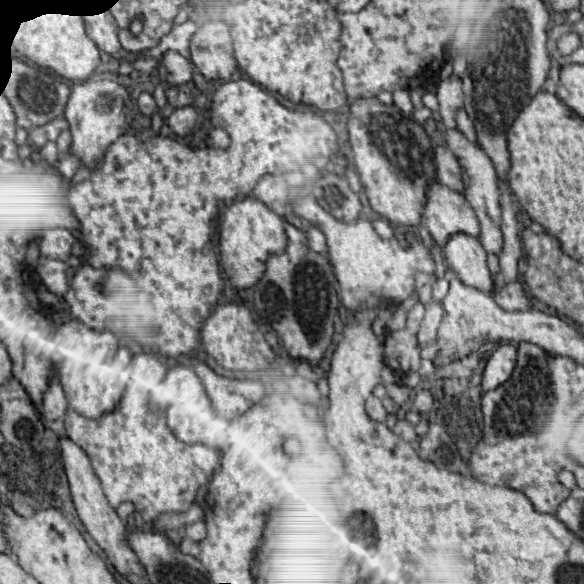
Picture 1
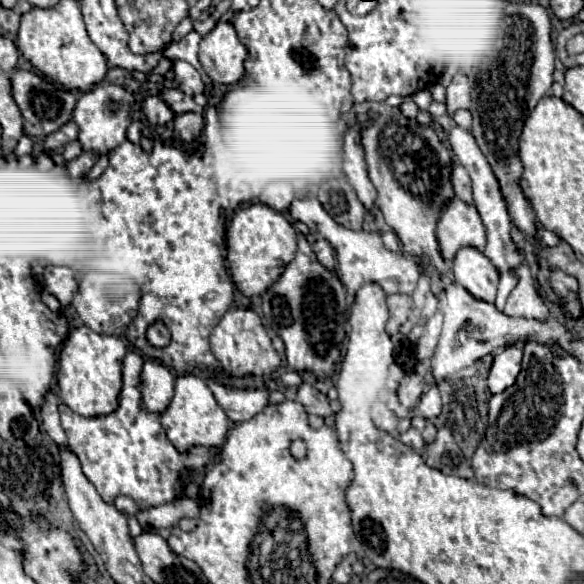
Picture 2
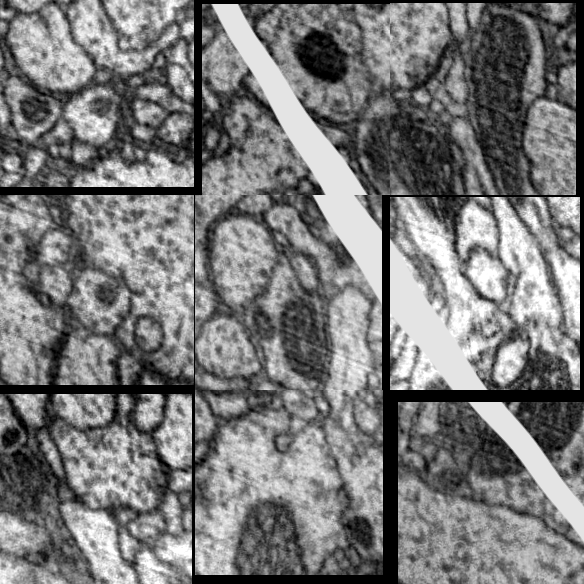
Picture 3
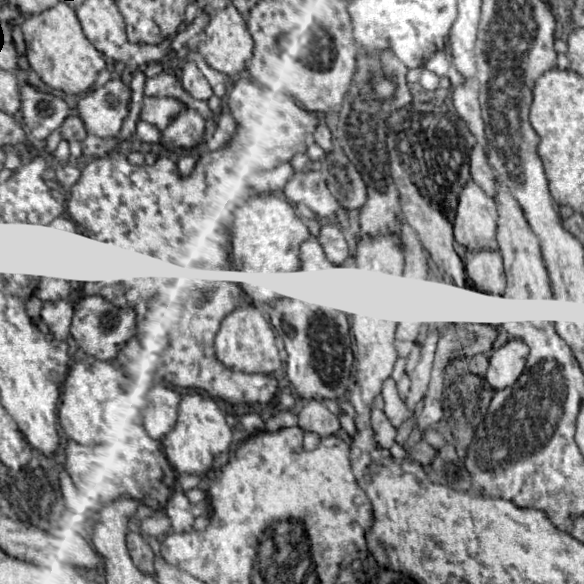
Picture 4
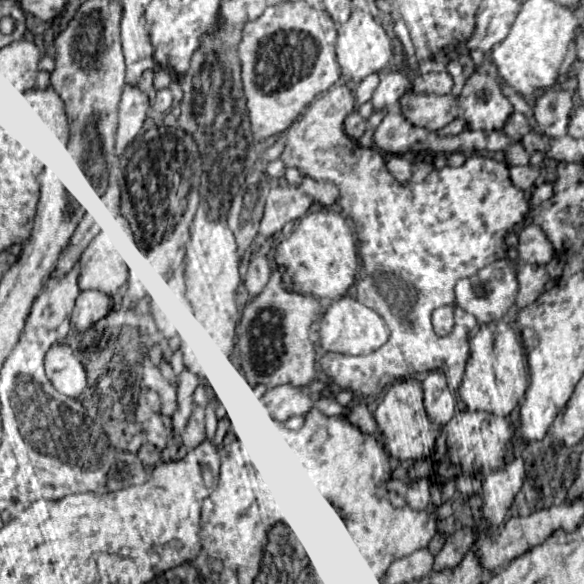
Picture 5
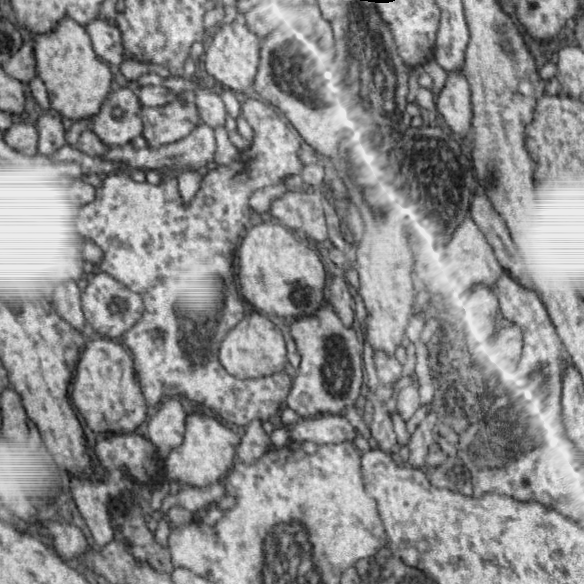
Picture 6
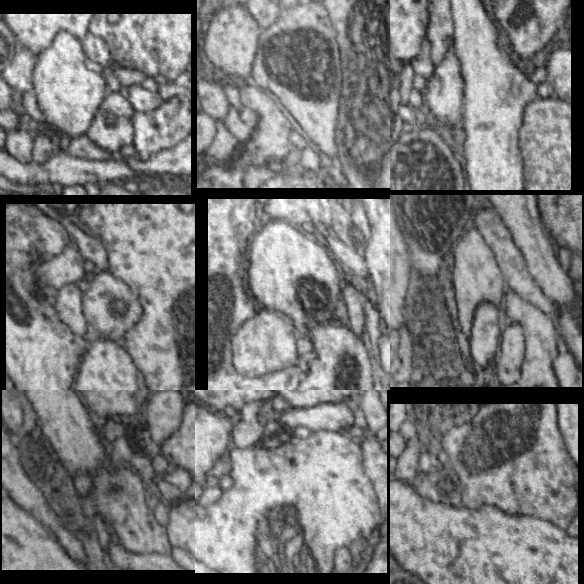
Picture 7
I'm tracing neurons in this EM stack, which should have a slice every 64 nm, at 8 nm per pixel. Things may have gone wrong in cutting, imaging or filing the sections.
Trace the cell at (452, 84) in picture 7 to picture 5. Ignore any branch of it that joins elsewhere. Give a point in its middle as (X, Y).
(132, 112)

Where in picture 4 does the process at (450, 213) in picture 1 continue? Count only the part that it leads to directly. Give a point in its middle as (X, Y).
(476, 220)

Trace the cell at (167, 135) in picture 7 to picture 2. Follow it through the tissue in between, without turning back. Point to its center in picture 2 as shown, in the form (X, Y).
(158, 113)

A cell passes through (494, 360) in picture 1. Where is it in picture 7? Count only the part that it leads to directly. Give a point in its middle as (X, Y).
(509, 363)

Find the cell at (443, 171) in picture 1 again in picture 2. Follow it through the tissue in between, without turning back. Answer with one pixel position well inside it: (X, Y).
(463, 185)

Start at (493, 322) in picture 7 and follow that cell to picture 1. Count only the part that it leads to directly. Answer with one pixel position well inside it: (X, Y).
(465, 256)

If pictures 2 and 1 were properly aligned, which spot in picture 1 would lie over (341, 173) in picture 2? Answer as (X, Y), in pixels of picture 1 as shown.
(335, 168)

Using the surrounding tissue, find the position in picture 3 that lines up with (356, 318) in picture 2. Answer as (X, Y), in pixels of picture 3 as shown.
(334, 328)

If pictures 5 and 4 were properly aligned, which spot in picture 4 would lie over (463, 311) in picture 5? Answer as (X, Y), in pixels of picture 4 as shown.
(129, 344)

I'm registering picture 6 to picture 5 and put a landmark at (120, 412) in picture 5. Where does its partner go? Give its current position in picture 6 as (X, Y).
(458, 411)

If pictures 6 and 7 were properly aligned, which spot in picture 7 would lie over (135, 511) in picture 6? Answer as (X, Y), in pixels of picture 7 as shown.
(132, 490)

